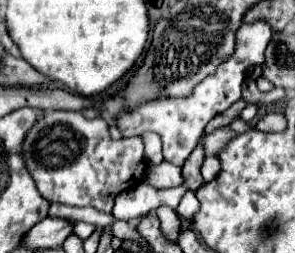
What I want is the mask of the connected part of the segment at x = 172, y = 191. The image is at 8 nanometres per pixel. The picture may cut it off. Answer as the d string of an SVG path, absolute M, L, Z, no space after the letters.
M137 184L137 186L133 186L133 190L127 190L125 194L117 196L115 206L113 206L113 216L119 220L131 220L131 218L139 218L143 214L151 214L161 204L175 208L185 192L187 192L185 186L157 190L149 184Z

